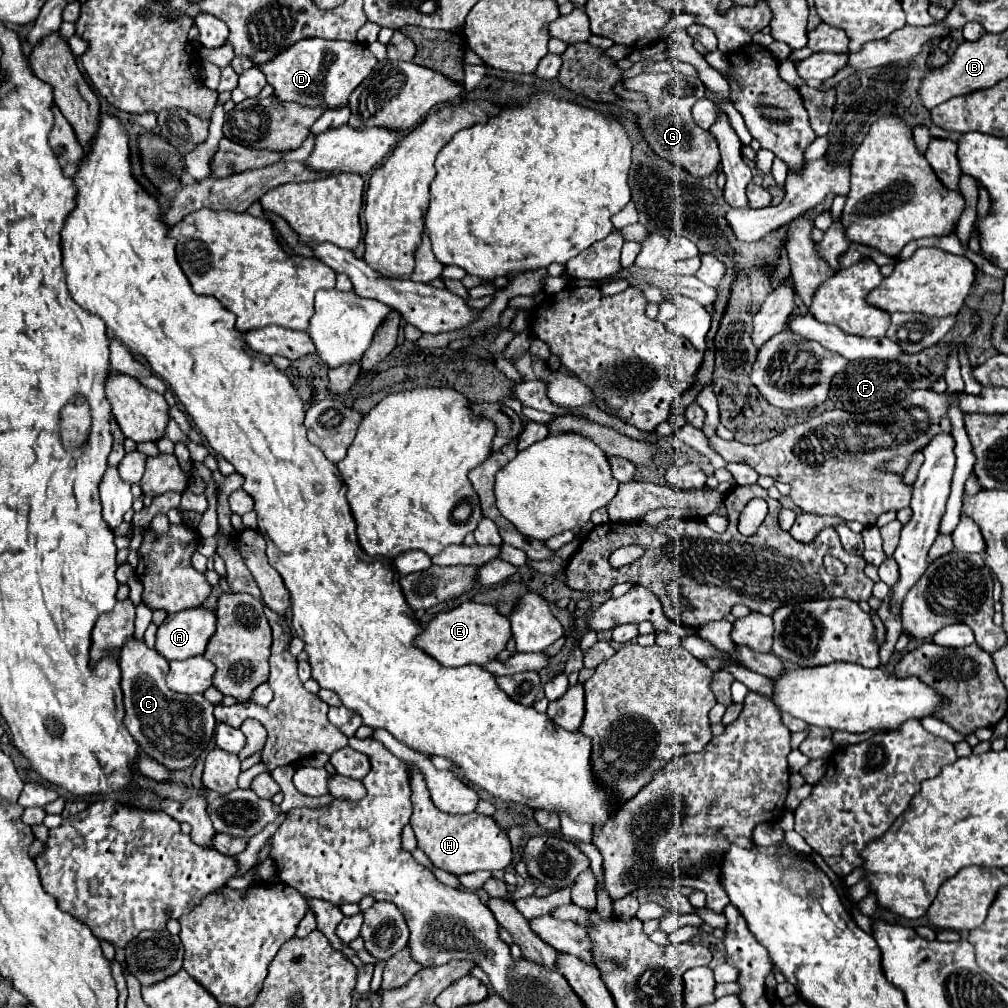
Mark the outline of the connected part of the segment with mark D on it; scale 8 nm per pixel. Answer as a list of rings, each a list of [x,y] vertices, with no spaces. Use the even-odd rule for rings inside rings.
[[[309,38],[297,42],[293,48],[281,52],[281,56],[269,60],[269,64],[261,64],[259,68],[265,72],[267,82],[275,88],[279,100],[297,100],[305,106],[343,106],[347,104],[349,94],[369,76],[369,72],[377,66],[377,58],[371,50],[361,42],[339,42],[339,40],[323,40]]]

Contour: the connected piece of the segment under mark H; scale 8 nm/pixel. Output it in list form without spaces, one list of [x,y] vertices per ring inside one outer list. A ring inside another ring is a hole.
[[[405,762],[405,766],[411,772],[411,790],[413,790],[411,826],[417,836],[419,848],[431,858],[435,868],[443,868],[443,870],[459,876],[459,874],[469,874],[469,872],[477,872],[477,870],[497,872],[497,870],[505,870],[511,864],[513,850],[511,850],[509,836],[491,816],[485,816],[479,812],[461,814],[461,816],[441,812],[429,796],[425,776],[419,770],[419,766],[415,766],[413,762]]]

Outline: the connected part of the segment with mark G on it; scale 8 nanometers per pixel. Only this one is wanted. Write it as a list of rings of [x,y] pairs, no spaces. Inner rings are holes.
[[[641,72],[635,78],[627,78],[625,88],[643,92],[649,98],[651,112],[639,114],[639,124],[643,128],[645,140],[661,158],[671,160],[675,166],[691,172],[697,178],[711,174],[719,166],[717,142],[713,140],[713,136],[707,134],[707,130],[699,128],[691,118],[691,106],[705,94],[705,86],[701,84],[701,80],[683,78],[679,74]]]

